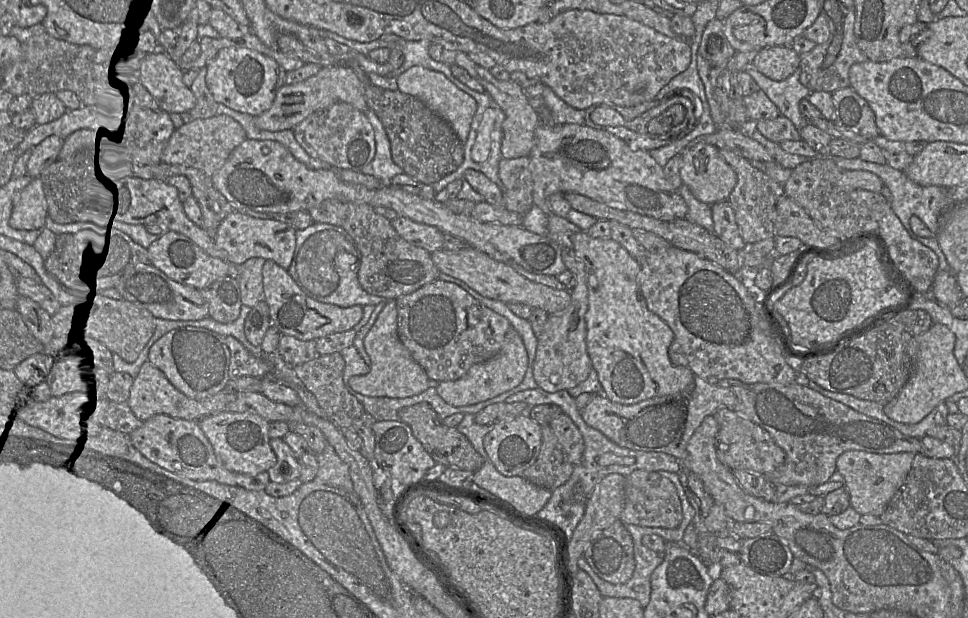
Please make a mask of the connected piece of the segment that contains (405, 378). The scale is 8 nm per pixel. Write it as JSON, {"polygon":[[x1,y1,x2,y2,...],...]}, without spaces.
{"polygon":[[395,300,386,301,364,338,364,348,370,357,370,370,366,375,354,375,349,379,353,390,369,397,407,398,429,388,429,377,425,370,412,358,398,337]]}

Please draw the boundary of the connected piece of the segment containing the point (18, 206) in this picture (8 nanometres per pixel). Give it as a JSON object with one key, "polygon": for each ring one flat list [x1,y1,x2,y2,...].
{"polygon":[[39,177,13,197,13,216,9,225,17,230,40,230,48,216,42,181]]}

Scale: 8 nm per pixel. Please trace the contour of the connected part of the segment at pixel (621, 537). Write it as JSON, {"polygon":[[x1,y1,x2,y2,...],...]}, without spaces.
{"polygon":[[620,520,594,535,583,556,601,579,612,584,627,583,636,567,633,538]]}

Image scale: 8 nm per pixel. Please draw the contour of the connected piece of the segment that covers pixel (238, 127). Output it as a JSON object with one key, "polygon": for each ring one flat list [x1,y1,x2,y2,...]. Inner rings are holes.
{"polygon":[[217,114,207,119,196,119,176,128,170,136,161,161,197,168,212,178,227,161,233,150,247,138,242,125,232,117]]}

